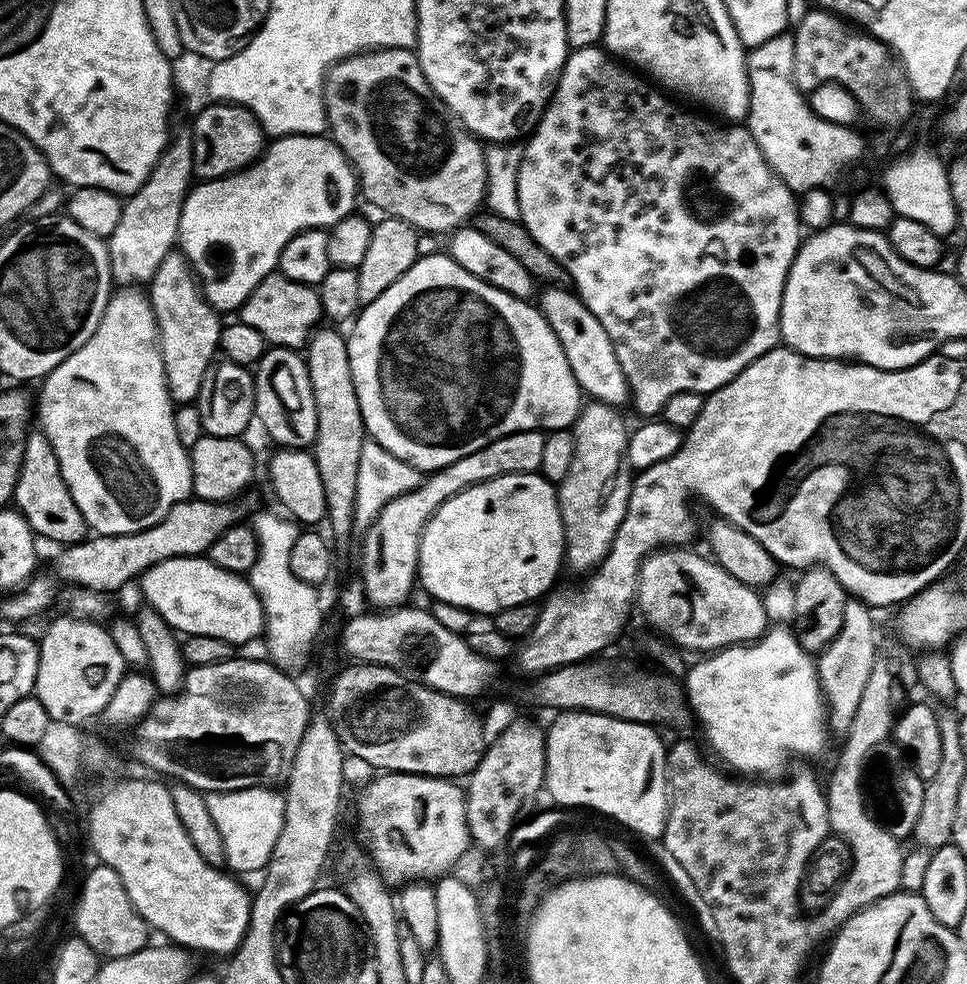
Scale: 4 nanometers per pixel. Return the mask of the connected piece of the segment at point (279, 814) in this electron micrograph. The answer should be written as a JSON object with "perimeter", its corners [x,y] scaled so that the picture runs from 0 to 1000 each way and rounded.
{"perimeter":[[[270,799],[214,806],[217,828],[230,848],[230,856],[234,860],[234,878],[241,887],[268,887],[277,881],[277,873],[283,864],[283,856],[287,856],[287,848],[292,848],[294,834],[294,810],[285,804],[284,800]]]}

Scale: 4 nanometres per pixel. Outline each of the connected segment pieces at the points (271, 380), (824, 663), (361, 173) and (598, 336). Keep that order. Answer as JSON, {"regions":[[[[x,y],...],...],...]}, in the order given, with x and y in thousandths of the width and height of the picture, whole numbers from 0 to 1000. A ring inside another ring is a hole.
{"regions":[[[[284,352],[278,353],[274,357],[273,362],[269,366],[269,369],[264,371],[263,381],[265,383],[265,422],[264,426],[269,427],[269,431],[273,434],[273,439],[278,443],[279,446],[285,450],[285,453],[290,455],[312,455],[317,456],[321,452],[327,448],[327,438],[329,437],[329,421],[325,417],[325,396],[321,392],[321,380],[319,379],[319,371],[316,369],[315,363],[311,361],[309,357],[303,356],[301,354],[287,354]]],[[[878,612],[871,628],[871,640],[867,640],[858,657],[851,659],[844,671],[844,687],[848,690],[848,702],[854,716],[854,731],[861,745],[875,746],[880,742],[891,701],[895,700],[896,691],[908,672],[906,634],[902,631],[902,625],[904,622],[899,615]]],[[[390,49],[383,53],[373,53],[371,57],[359,57],[352,61],[344,69],[339,70],[335,78],[335,107],[339,109],[339,128],[342,141],[355,152],[358,161],[364,166],[368,174],[371,194],[389,211],[394,211],[396,218],[401,222],[418,224],[427,232],[438,236],[460,236],[466,238],[474,232],[479,232],[497,214],[502,206],[501,194],[503,193],[503,165],[501,164],[501,150],[497,143],[481,130],[478,123],[474,122],[466,112],[449,96],[449,91],[441,83],[441,75],[436,75],[434,61],[429,52],[424,49]]],[[[567,291],[563,294],[565,295],[558,301],[556,312],[581,352],[585,368],[589,368],[589,376],[598,388],[601,399],[622,411],[648,412],[651,403],[647,380],[643,380],[643,372],[639,372],[639,360],[635,360],[631,339],[623,335],[623,327],[618,327],[614,319],[610,319],[610,315],[595,296],[583,291]]]]}

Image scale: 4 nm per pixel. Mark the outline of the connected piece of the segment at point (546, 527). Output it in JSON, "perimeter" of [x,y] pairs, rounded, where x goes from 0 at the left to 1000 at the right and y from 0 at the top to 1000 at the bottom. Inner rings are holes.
{"perimeter":[[[557,480],[523,482],[522,484],[516,484],[510,488],[504,488],[497,492],[491,492],[485,496],[478,497],[474,502],[466,504],[465,507],[443,527],[443,533],[438,536],[436,551],[434,552],[432,593],[435,599],[438,597],[440,600],[448,606],[446,608],[448,611],[481,618],[482,621],[489,624],[495,624],[495,622],[512,624],[521,621],[522,618],[531,618],[537,614],[557,611],[559,607],[576,592],[576,590],[574,591],[575,584],[578,583],[579,577],[581,581],[581,574],[583,572],[583,532],[579,525],[579,509],[572,489],[564,488]]]}

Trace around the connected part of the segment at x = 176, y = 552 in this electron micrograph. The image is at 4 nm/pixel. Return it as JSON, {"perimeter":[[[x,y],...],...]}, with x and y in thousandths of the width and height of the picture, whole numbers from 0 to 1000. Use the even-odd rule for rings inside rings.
{"perimeter":[[[195,506],[187,512],[181,512],[165,533],[151,539],[121,545],[99,543],[81,553],[71,553],[58,569],[62,576],[62,585],[67,589],[67,595],[117,604],[127,593],[134,592],[137,588],[138,592],[148,585],[151,579],[155,579],[163,571],[189,565],[211,565],[221,547],[229,545],[239,533],[245,532],[246,524],[240,515],[236,510],[223,512],[220,508]]]}

